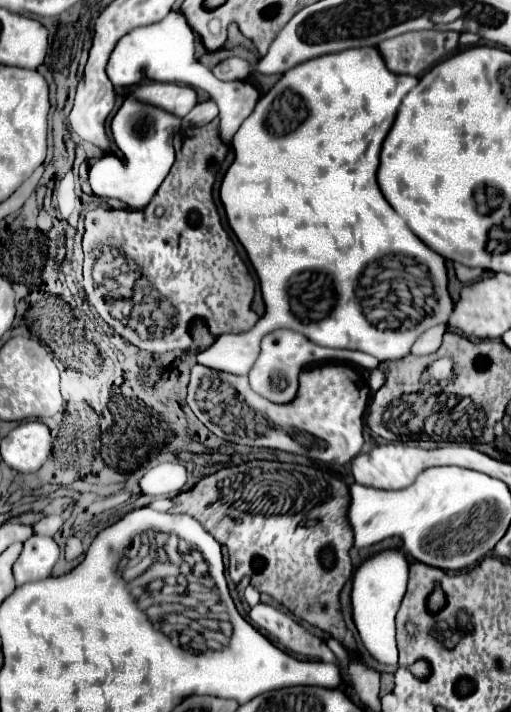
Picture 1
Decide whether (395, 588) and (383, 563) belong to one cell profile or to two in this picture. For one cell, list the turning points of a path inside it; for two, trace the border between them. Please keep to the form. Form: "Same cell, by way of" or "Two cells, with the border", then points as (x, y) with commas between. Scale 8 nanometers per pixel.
Same cell, by way of (383, 576)

